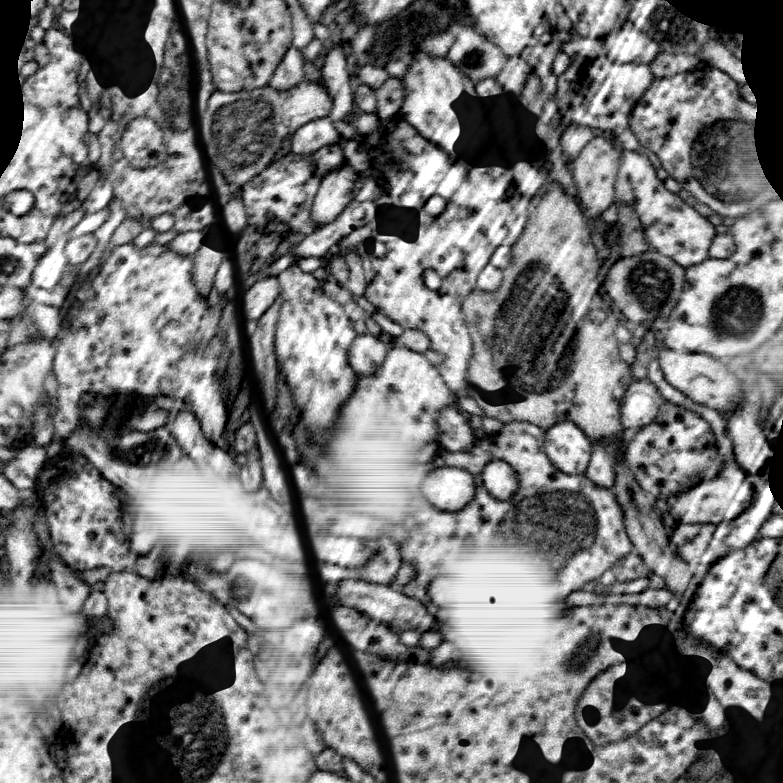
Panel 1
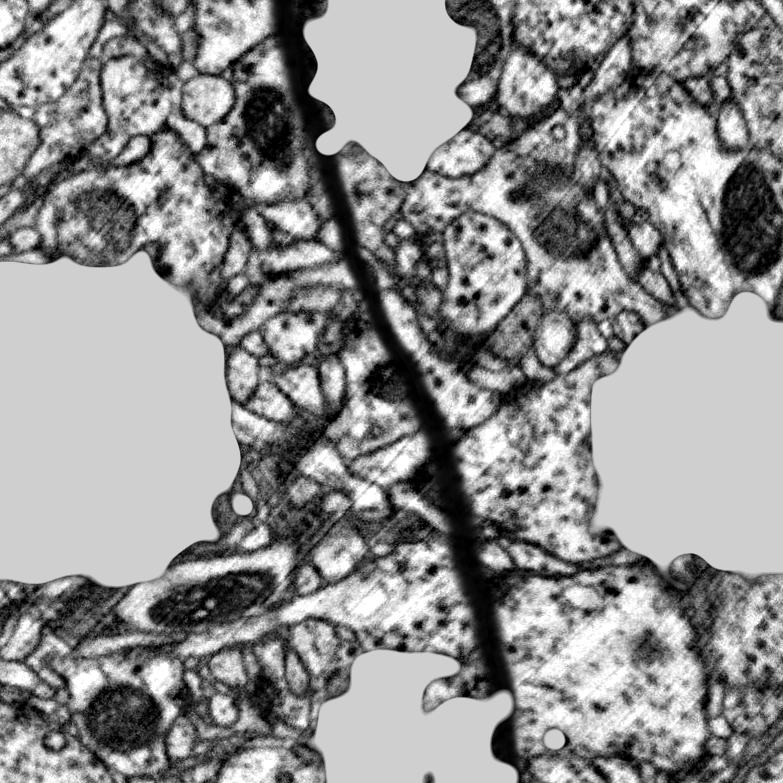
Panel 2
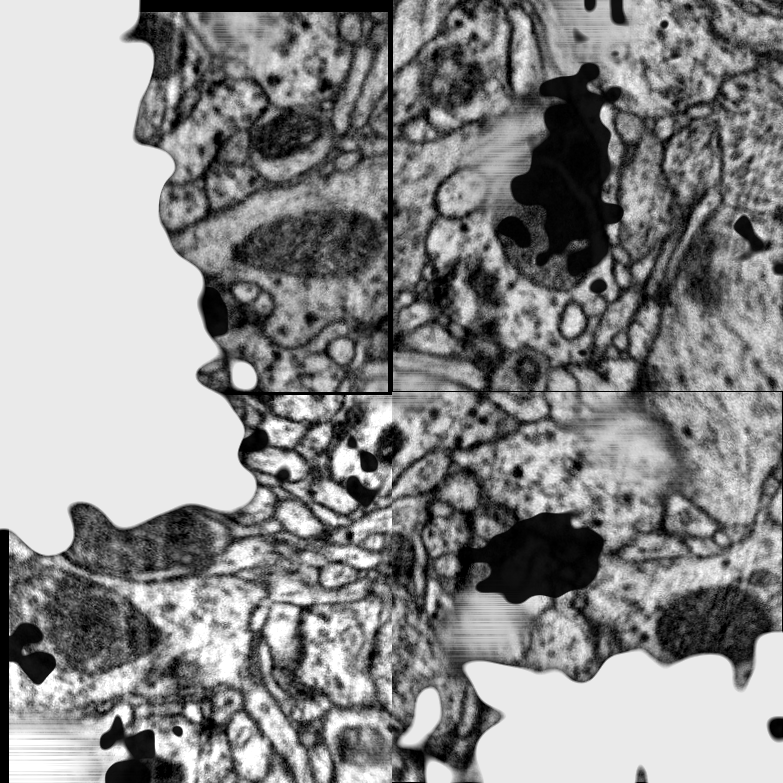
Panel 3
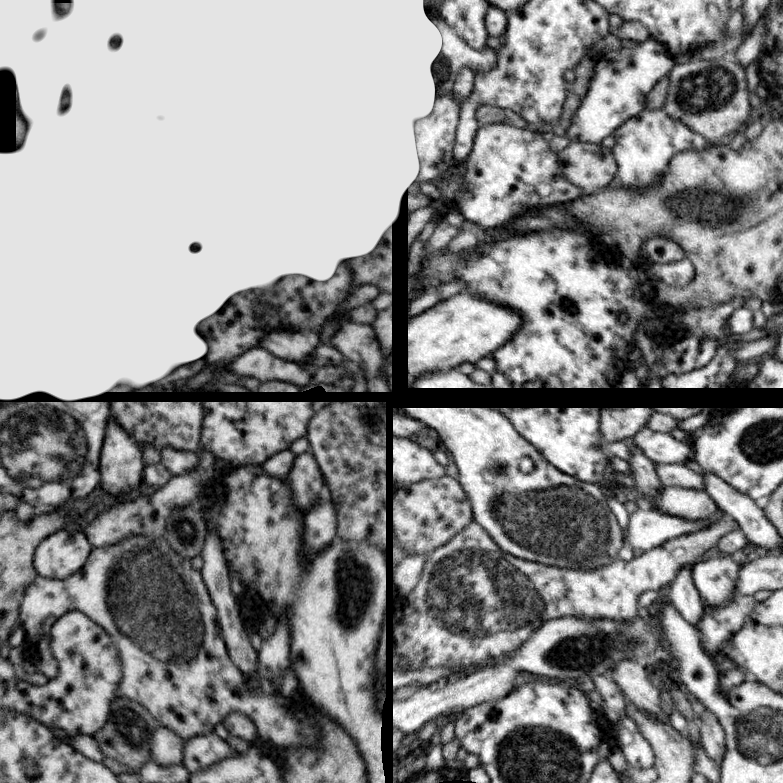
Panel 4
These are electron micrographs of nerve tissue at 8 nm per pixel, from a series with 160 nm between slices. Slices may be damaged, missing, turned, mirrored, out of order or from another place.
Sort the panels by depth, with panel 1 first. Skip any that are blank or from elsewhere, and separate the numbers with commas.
1, 3, 4, 2

